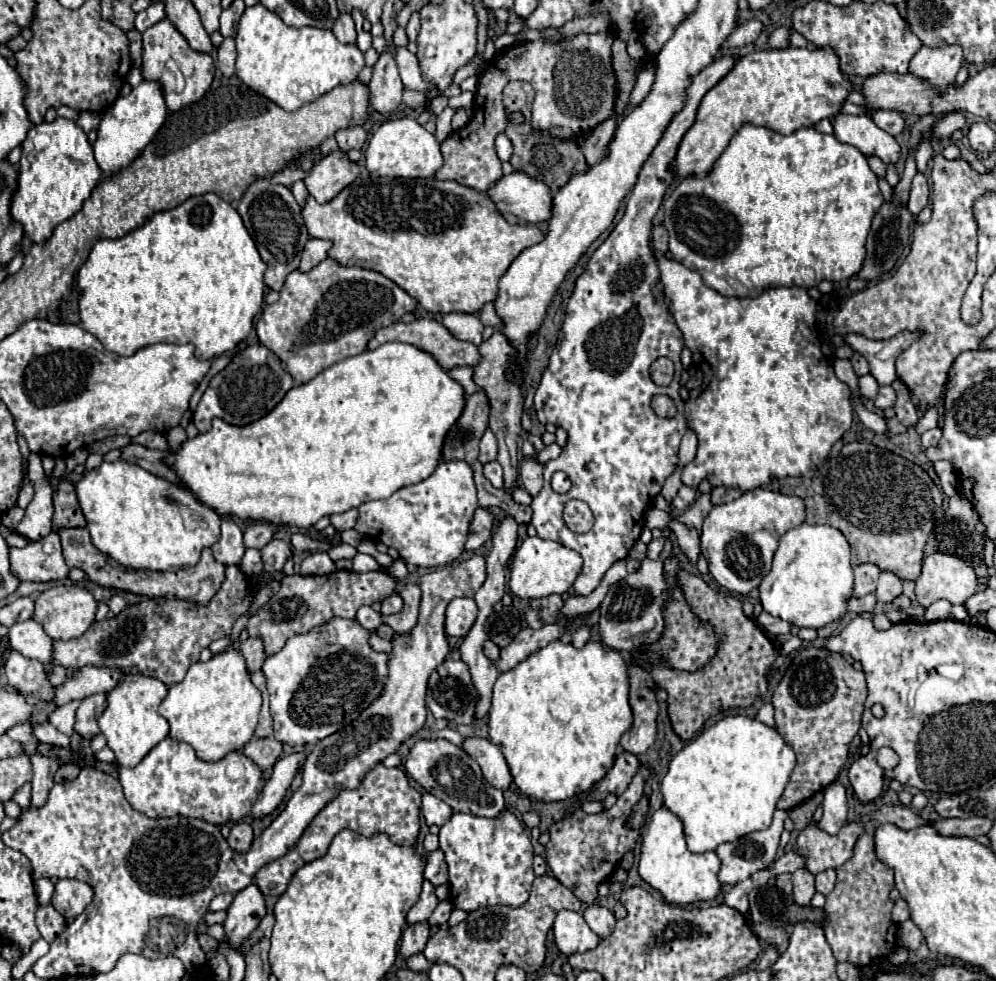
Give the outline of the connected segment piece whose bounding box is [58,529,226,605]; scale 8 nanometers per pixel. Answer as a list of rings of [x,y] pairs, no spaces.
[[[60,529],[60,539],[62,539],[62,551],[64,551],[64,559],[70,567],[80,567],[92,581],[96,581],[102,587],[112,587],[112,589],[122,589],[122,591],[132,591],[132,593],[140,593],[146,597],[166,597],[166,599],[188,599],[192,603],[202,603],[206,605],[214,593],[220,589],[222,581],[224,581],[224,565],[220,565],[210,549],[202,551],[200,561],[194,567],[184,567],[184,569],[176,569],[176,571],[148,571],[148,569],[130,569],[124,567],[120,563],[116,563],[114,559],[110,559],[108,555],[100,553],[92,541],[90,541],[90,533],[86,529]]]

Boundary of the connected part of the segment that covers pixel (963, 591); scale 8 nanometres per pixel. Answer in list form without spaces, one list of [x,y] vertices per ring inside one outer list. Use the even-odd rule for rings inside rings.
[[[936,551],[922,563],[922,573],[916,579],[916,601],[922,607],[928,607],[938,599],[964,606],[977,587],[976,573],[964,559]]]

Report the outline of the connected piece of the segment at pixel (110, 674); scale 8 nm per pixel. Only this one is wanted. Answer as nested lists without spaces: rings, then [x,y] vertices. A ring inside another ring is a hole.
[[[84,667],[74,673],[74,677],[68,677],[66,683],[58,689],[56,693],[56,705],[64,705],[74,699],[84,699],[94,693],[108,693],[112,687],[118,685],[118,681],[124,677],[122,671],[118,669],[100,669],[100,667]]]

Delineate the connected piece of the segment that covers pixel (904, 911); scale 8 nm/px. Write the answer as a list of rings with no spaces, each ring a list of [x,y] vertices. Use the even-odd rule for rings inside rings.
[[[898,899],[898,901],[894,903],[892,919],[894,919],[896,923],[902,923],[902,921],[906,921],[908,917],[910,917],[910,911],[908,911],[908,905],[906,905],[906,901],[904,901],[904,899]]]

